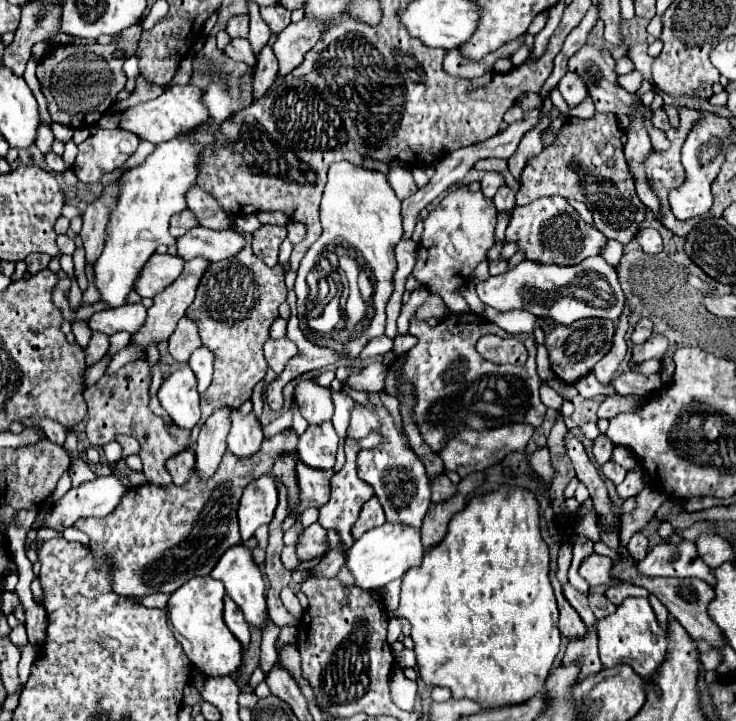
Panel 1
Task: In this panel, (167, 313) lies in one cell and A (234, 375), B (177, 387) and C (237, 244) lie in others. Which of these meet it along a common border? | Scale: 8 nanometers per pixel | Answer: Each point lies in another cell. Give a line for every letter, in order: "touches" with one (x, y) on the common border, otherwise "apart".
A: touches (196, 288)
B: apart
C: touches (198, 257)

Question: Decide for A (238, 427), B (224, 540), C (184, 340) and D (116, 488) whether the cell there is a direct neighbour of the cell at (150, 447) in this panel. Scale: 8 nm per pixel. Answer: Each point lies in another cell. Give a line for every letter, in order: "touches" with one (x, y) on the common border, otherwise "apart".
A: apart
B: touches (158, 485)
C: apart
D: apart

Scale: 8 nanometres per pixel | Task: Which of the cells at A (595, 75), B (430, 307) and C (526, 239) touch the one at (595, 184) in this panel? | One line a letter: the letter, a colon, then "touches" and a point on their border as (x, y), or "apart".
A: touches (606, 113)
B: apart
C: touches (542, 197)

